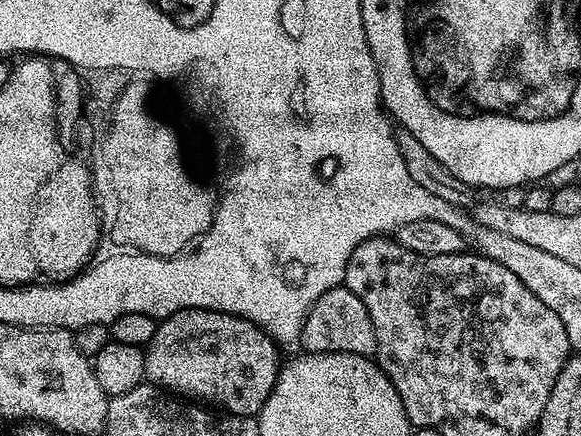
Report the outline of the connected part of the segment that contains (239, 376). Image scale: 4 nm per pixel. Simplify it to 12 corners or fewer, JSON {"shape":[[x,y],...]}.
{"shape":[[190,307],[143,356],[156,388],[255,417],[279,379],[275,340]]}

